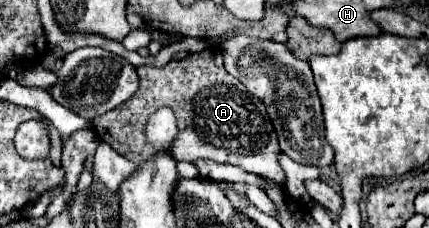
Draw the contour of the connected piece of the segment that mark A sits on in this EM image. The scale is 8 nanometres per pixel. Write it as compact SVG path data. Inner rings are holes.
M218 49L190 53L186 59L170 61L164 67L140 65L136 67L136 73L140 77L140 87L134 97L92 121L98 137L110 143L120 155L134 163L146 161L146 157L154 153L154 145L150 145L144 137L146 121L154 109L170 107L174 109L178 125L178 137L174 145L170 145L174 161L212 159L218 163L238 165L248 173L256 173L272 181L286 179L278 163L280 147L266 107L224 69L222 53Z

